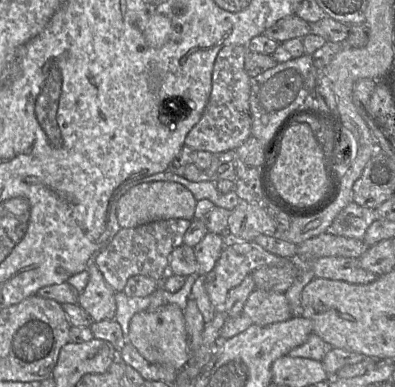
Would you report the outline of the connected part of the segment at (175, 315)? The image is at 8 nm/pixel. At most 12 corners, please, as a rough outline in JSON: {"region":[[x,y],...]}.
{"region":[[183,309],[141,311],[128,338],[149,363],[189,360]]}

